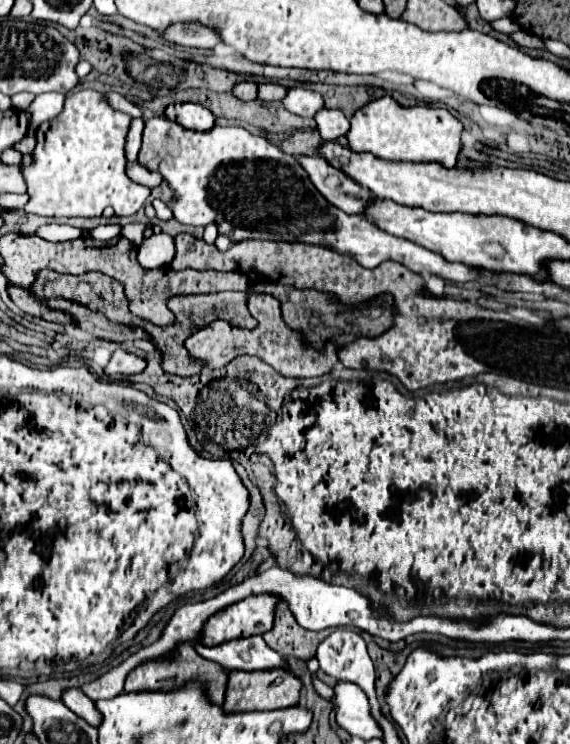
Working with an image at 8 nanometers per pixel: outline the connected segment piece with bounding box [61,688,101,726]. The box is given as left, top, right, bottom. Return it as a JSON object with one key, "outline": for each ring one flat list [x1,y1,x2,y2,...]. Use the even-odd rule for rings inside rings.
{"outline":[[67,688,63,690,61,694,61,702,71,710,75,712,79,718,87,720,91,726,99,726,99,710,95,708,95,704,81,692,81,688]]}

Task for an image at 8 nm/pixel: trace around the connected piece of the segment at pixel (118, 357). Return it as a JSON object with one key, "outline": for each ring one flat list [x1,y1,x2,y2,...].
{"outline":[[117,348,109,360,109,364,105,366,105,374,123,374,123,376,131,376,131,374,139,374,143,372,147,366,147,362,135,354,125,352,123,348]]}

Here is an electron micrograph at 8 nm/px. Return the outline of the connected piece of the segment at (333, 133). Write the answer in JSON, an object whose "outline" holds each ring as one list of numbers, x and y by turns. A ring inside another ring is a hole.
{"outline":[[323,108,315,116,315,122,317,122,317,130,323,140,337,140,349,132,349,120,345,118,341,110]]}

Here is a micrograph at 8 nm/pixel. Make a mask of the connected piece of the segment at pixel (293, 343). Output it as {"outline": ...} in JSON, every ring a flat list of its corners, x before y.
{"outline":[[249,296,249,310,253,312,253,318,259,320,259,326,255,330,241,330,231,326,229,322,215,320,211,326,205,326,203,330,195,332,187,342,185,348,189,348,191,356,197,360,205,360,209,368,219,368,233,360,235,356,263,356,261,360,269,364,271,368,279,370,283,376,293,376,293,378,307,378,307,376,323,376,333,370,335,366,335,344,327,344,323,352,317,352,313,348,307,348,301,340,299,332,293,332,287,328,281,320,281,306,273,296]]}

